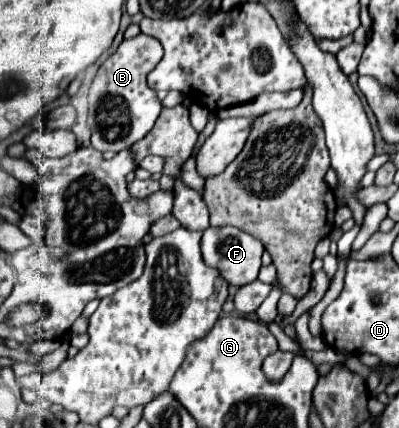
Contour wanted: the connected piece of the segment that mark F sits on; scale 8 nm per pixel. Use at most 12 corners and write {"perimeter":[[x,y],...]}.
{"perimeter":[[232,225],[208,227],[202,255],[236,287],[256,281],[264,245]]}

